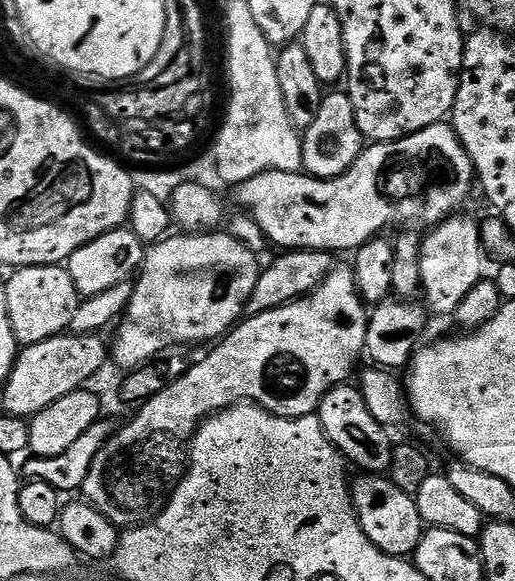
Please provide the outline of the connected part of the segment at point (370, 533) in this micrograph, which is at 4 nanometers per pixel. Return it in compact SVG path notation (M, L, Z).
M390 476L354 478L351 485L351 501L355 504L355 514L359 517L365 535L383 553L391 557L410 558L421 543L425 526L417 511L417 503L412 494L401 491L391 482Z

